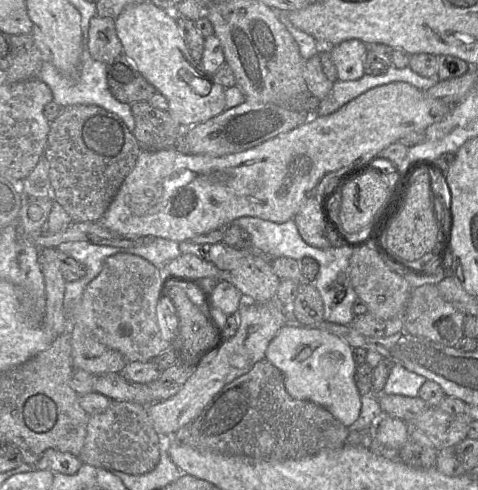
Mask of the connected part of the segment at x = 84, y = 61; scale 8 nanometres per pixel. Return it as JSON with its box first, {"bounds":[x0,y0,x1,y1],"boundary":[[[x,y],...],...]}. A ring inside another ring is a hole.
{"bounds":[38,48,135,131],"boundary":[[[85,48],[81,55],[80,76],[78,79],[70,79],[62,75],[50,63],[43,62],[38,79],[47,84],[52,92],[53,101],[62,107],[73,105],[94,105],[104,108],[106,111],[118,115],[130,131],[135,128],[135,121],[131,111],[131,105],[119,102],[110,92],[107,83],[107,64],[94,60]]]}

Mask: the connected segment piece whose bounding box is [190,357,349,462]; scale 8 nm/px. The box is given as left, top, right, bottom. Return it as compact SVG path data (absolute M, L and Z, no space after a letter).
M266 357L257 362L249 372L239 376L232 382L226 384L214 398L205 406L203 411L197 416L197 419L190 423L192 427L192 447L209 452L216 452L226 455L245 456L255 460L267 460L272 462L280 462L286 460L295 460L309 457L319 453L322 450L336 450L342 448L347 441L349 435L348 427L344 426L325 408L304 400L297 400L292 398L285 389L284 379L281 372L273 366Z

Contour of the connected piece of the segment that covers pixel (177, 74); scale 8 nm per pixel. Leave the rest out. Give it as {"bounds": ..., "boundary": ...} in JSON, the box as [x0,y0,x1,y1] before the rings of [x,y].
{"bounds":[115,1,226,128],"boundary":[[[149,1],[129,5],[115,18],[115,28],[122,43],[123,54],[156,91],[167,99],[168,113],[179,126],[189,128],[226,110],[225,88],[193,60],[172,10],[162,9]]]}

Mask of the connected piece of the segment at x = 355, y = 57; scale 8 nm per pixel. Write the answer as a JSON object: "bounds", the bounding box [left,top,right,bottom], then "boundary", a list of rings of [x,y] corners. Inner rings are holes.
{"bounds":[328,39,367,80],"boundary":[[[351,39],[328,48],[337,69],[338,80],[358,80],[365,74],[363,60],[367,49],[362,41]]]}

